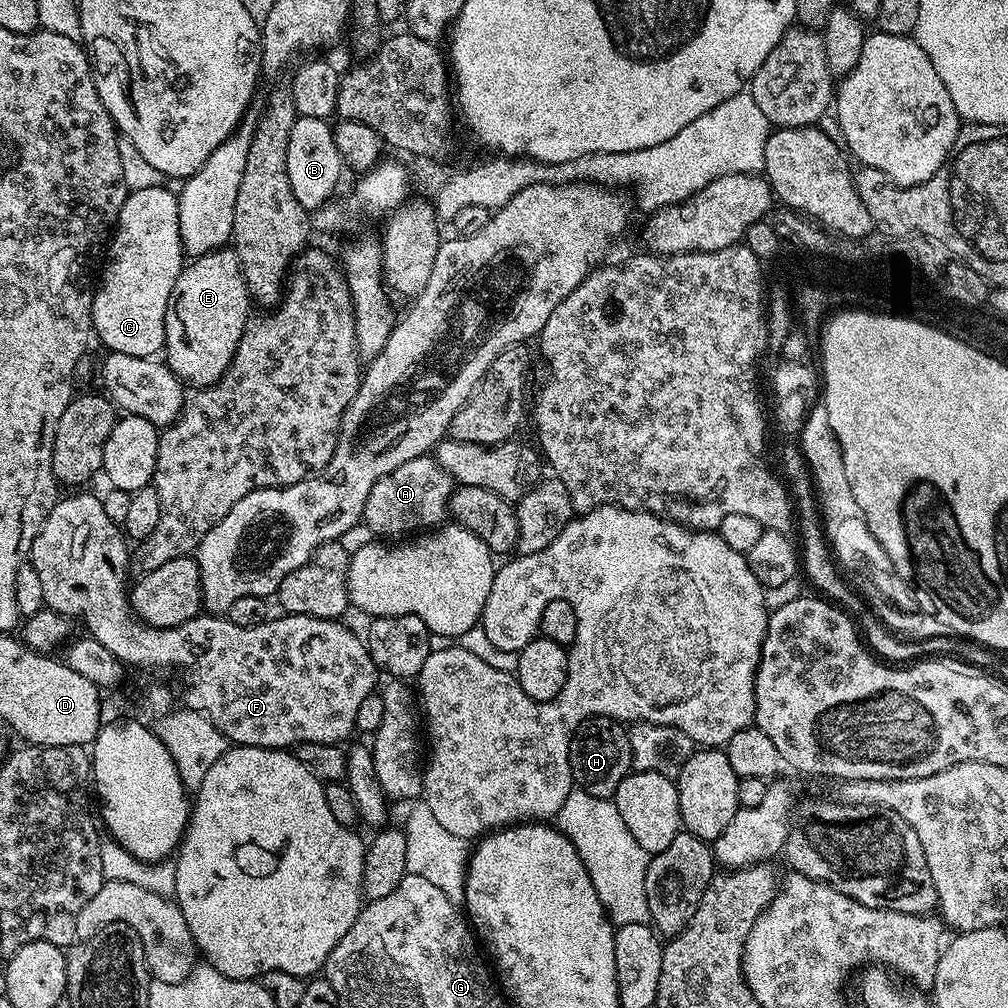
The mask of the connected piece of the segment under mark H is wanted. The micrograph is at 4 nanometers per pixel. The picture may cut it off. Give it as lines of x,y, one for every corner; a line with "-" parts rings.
592,716
589,720
583,720
572,736
568,765
575,787
586,794
594,794
594,798
613,799
619,783
633,771
628,728
608,716

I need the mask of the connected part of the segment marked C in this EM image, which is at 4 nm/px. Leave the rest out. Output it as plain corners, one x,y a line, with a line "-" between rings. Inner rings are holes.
168,186
129,192
106,248
104,277
101,280
99,277
94,288
92,327
95,339
100,339
108,352
155,357
164,347
170,290
174,290
174,282
178,282
178,274
185,263
186,253
178,226
177,193
171,192

